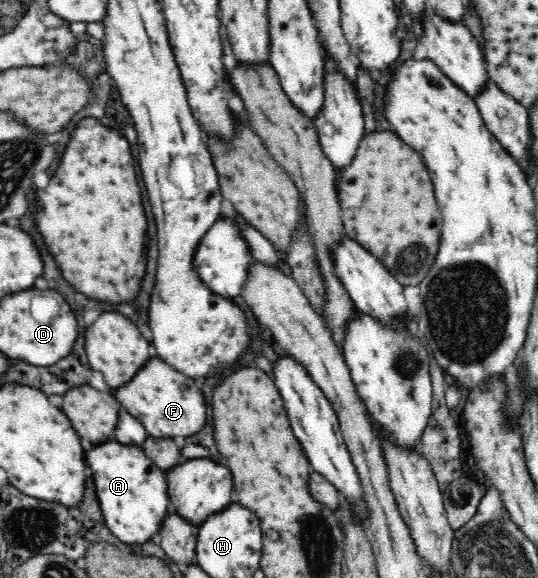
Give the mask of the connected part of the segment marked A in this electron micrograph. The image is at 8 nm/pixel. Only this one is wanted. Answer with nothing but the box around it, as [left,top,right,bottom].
[87,440,172,548]

